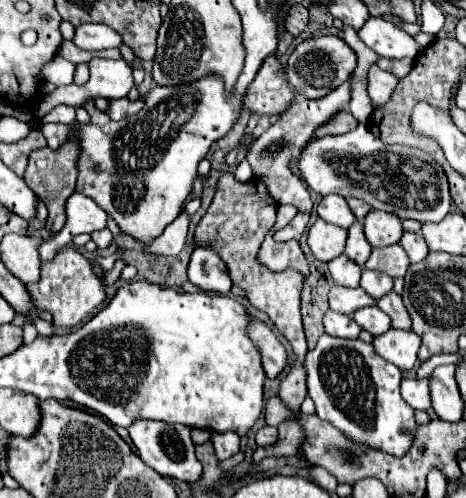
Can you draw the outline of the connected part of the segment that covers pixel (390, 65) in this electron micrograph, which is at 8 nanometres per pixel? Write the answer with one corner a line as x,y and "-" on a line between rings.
380,58
376,64
378,64
382,70
392,72
392,74
398,76
398,78
404,78
404,76
412,70
412,60
388,60
388,58

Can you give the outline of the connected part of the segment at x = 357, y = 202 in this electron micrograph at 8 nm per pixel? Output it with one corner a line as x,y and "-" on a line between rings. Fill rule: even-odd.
348,196
348,198
346,198
346,202
348,202
350,210
354,212
354,216
358,218
358,222
362,222
362,220
364,220
364,216
370,212
368,204
364,204
360,198
352,198
352,196

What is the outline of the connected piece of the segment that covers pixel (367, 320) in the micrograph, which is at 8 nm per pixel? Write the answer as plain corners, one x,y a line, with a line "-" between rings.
368,306
368,308
362,308
358,312
352,314
352,318
356,320
356,324
370,332
372,336
380,336
384,332
390,330
390,318
378,308
378,306

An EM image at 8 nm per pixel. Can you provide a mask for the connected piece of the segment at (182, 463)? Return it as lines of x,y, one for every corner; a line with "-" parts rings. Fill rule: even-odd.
140,420
128,428
130,438
134,446
140,452
140,458
144,464
154,468
162,476
178,478
184,482
196,482
202,476
202,464
198,462
194,454
194,444
190,440
190,428
182,424
168,424
168,422
158,422
158,420

